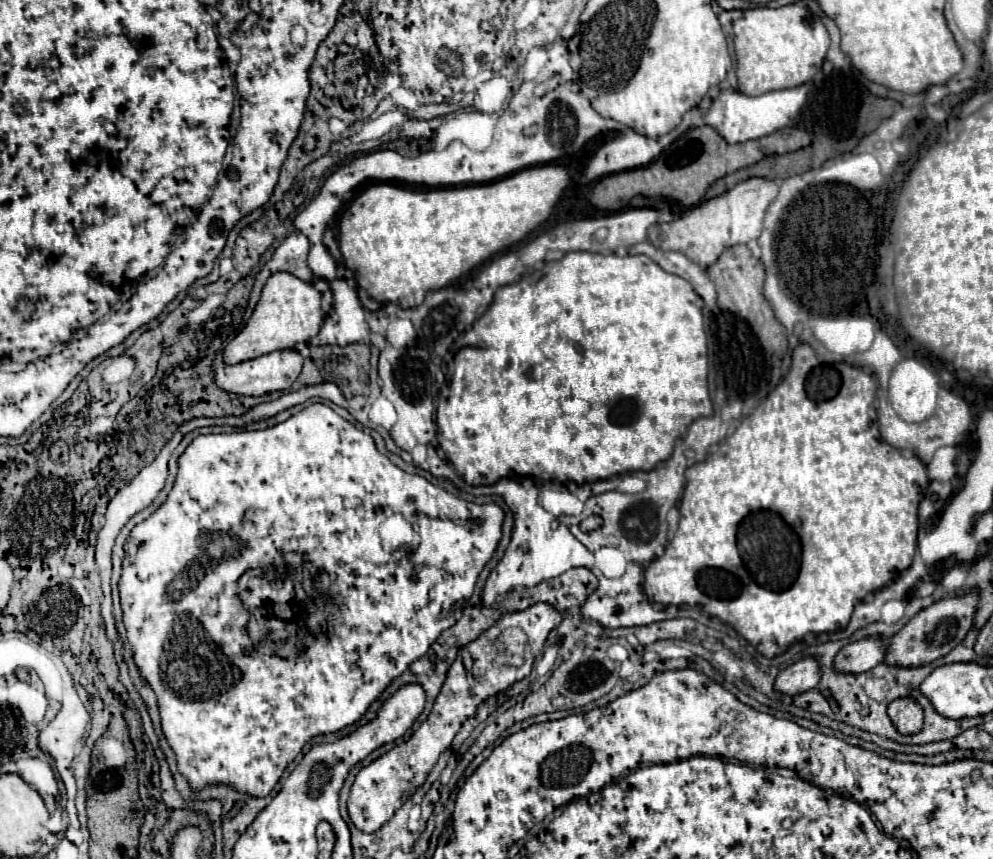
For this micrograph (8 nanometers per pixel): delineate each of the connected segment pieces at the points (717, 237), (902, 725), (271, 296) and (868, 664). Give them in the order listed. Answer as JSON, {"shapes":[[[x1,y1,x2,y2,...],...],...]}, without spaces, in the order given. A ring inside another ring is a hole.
{"shapes":[[[748,178,736,184,732,190,690,208,678,220,650,226,648,240,660,250,678,250,686,254,692,262,700,264,702,268,708,268,718,260,718,256,726,248,734,244,748,244,750,240,758,240,762,232,764,212,776,196,778,196,778,184,774,180]],[[910,696,892,700,888,704,888,716,900,734,916,734,918,730,922,730,924,720,922,706]],[[286,272,272,274,244,330,224,348,224,362,238,364,262,354,270,354,274,350,294,348,298,342,308,342,318,334,322,324,320,298,320,292,314,290,308,282,302,282]],[[868,636,858,642,850,642,836,654,836,668,840,672,868,672,878,666,886,656,886,640,880,636]]]}

